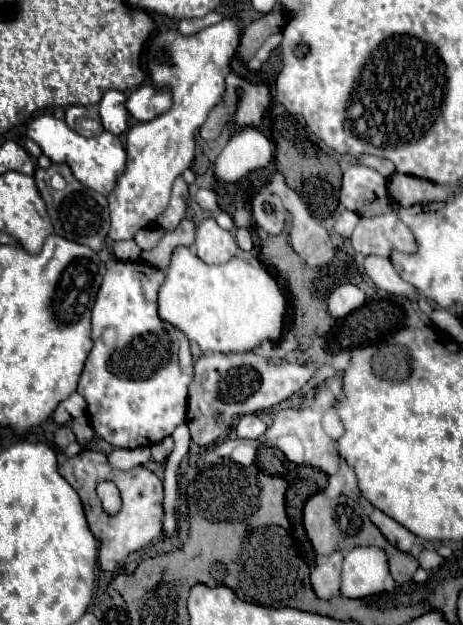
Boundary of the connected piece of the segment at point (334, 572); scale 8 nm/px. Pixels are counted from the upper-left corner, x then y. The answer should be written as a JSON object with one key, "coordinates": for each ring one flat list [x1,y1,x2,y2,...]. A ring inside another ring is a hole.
{"coordinates":[[335,551,321,565,315,565,311,571,311,585,319,599,331,599,339,595,339,573,341,573,343,553]]}

